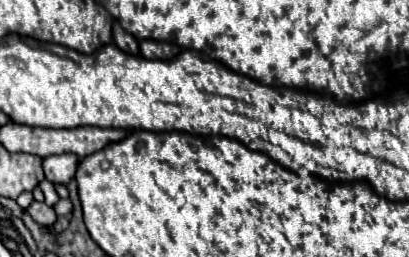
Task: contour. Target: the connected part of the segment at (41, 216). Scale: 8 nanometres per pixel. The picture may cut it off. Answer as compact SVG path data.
M33 201L29 205L27 213L33 217L33 221L37 221L43 227L51 227L55 223L55 211L49 205L41 203L41 201Z

